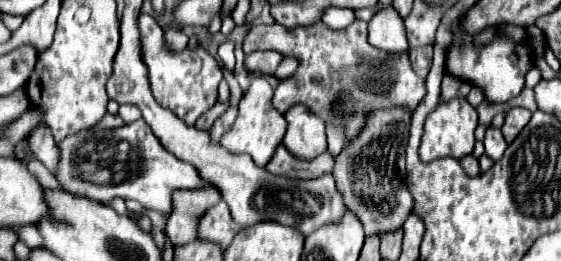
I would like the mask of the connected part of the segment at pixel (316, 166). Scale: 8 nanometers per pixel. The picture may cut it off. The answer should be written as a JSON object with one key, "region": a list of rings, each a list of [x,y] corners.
{"region":[[[280,145],[272,157],[272,161],[266,165],[266,171],[274,173],[274,175],[284,175],[284,177],[292,177],[292,179],[318,179],[326,173],[332,173],[334,167],[334,159],[330,157],[328,151],[324,151],[320,157],[312,159],[312,161],[300,161],[296,157],[292,157],[284,145]]]}

